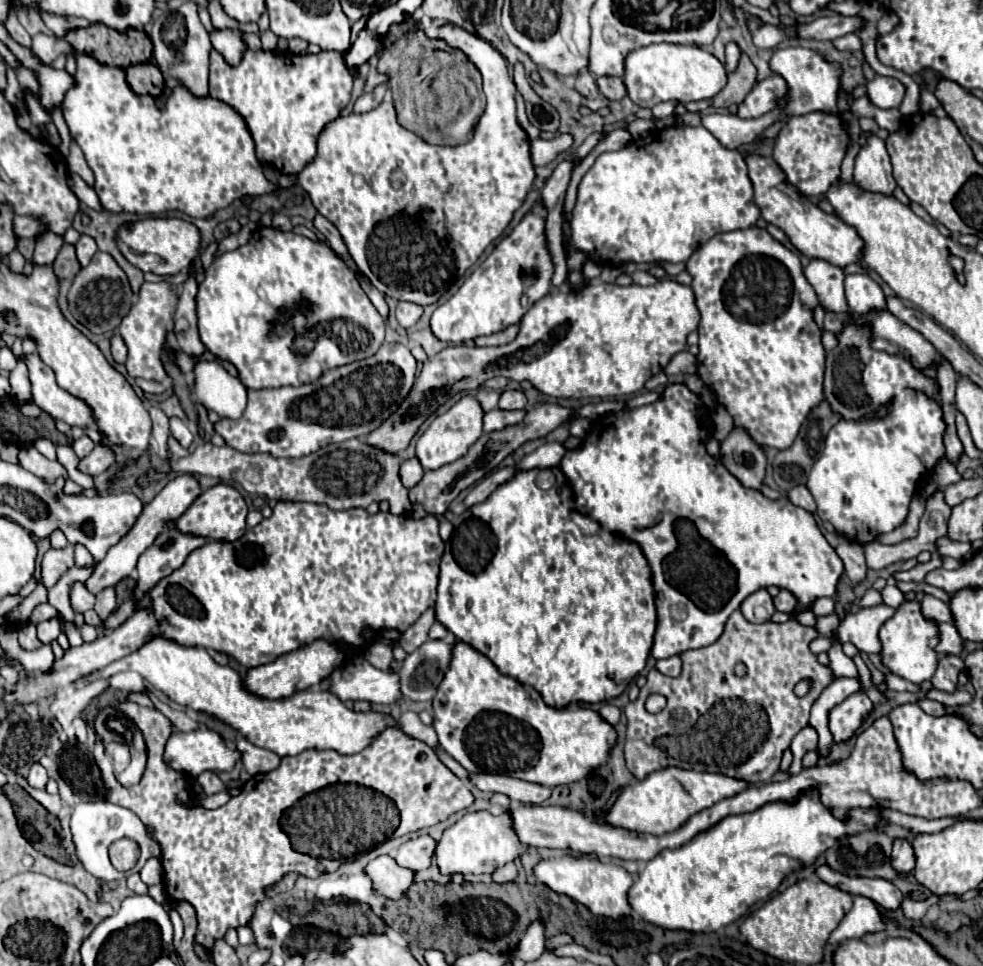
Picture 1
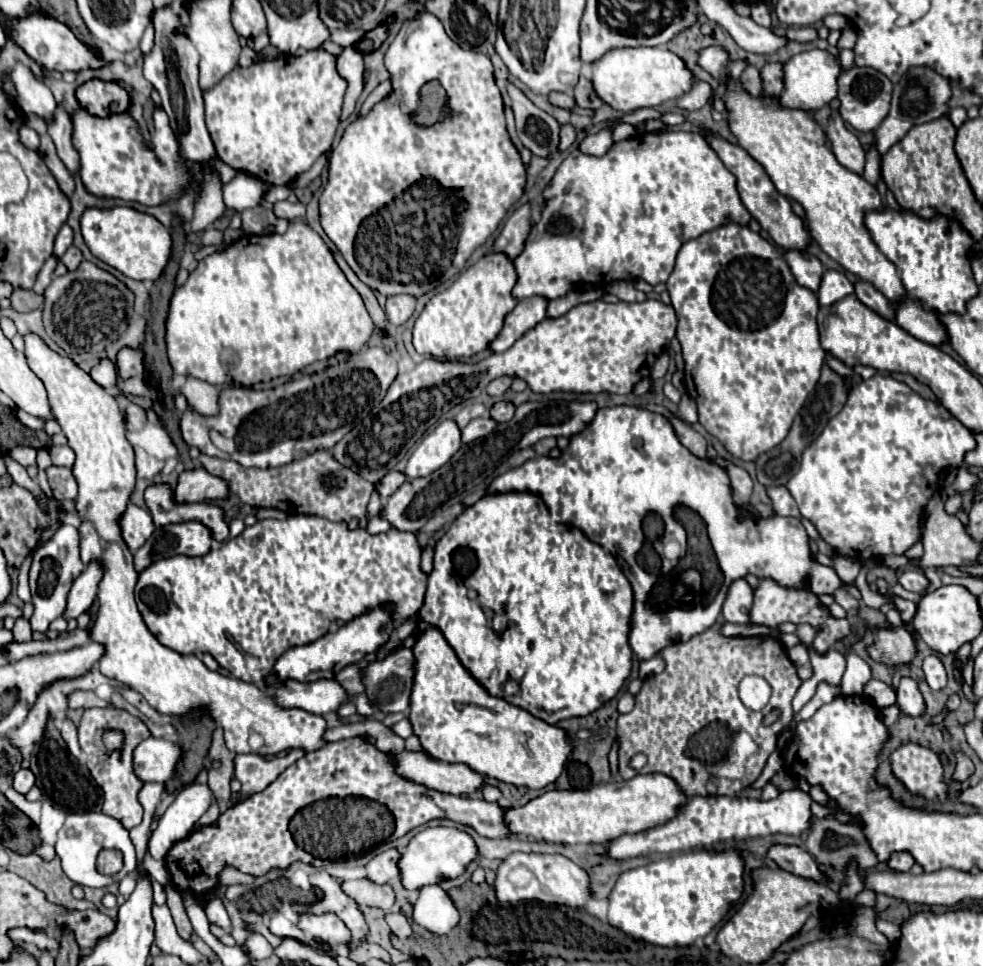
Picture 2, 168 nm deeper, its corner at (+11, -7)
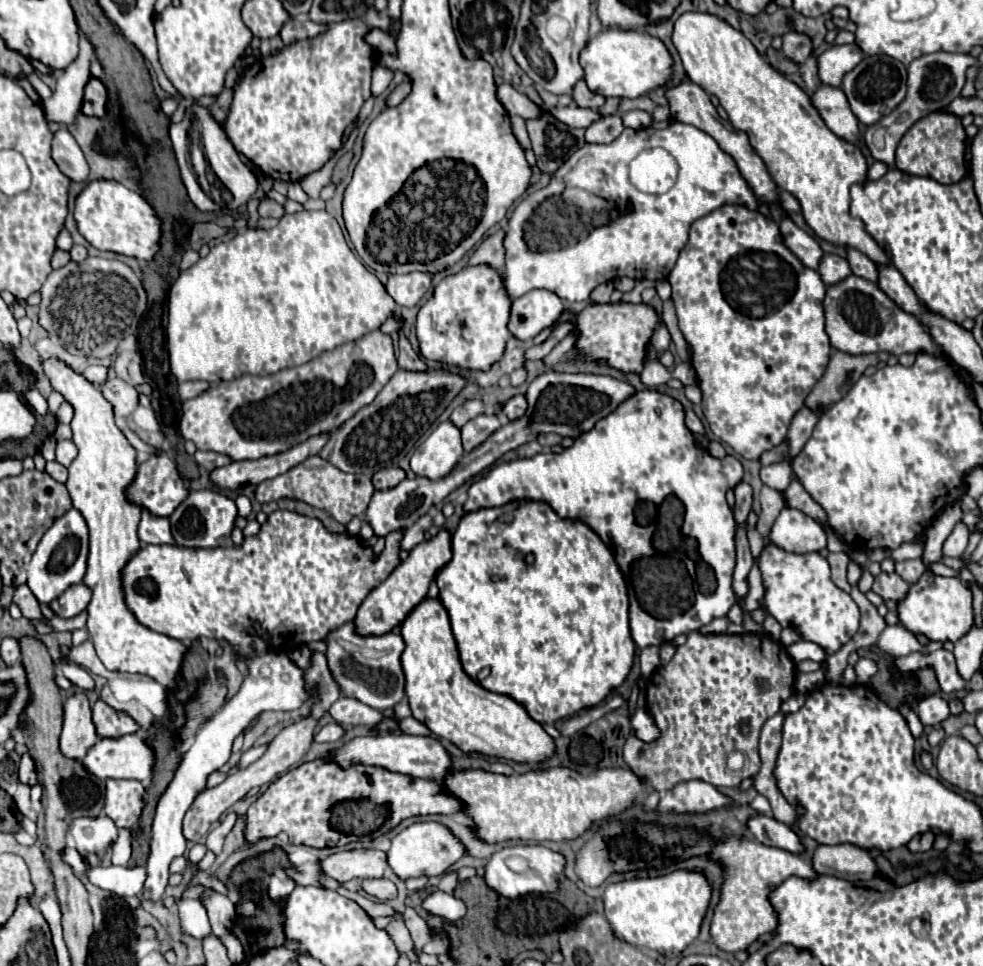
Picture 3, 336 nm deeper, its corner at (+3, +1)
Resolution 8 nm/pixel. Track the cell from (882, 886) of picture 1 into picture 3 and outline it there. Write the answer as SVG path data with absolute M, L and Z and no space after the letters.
M764 814L752 818L748 822L748 828L750 828L752 836L760 844L774 846L774 848L782 848L782 850L788 850L792 854L800 854L804 850L798 834L790 826L774 820L774 818L768 818Z

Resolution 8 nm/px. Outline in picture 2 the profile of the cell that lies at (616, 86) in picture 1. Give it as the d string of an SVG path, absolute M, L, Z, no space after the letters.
M580 76L580 82L576 84L574 88L574 100L580 108L586 108L586 110L598 110L604 102L600 102L600 98L594 94L592 90L592 82L584 76Z

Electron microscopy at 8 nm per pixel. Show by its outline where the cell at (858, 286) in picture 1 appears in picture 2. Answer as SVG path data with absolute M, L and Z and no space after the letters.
M826 270L822 274L822 282L820 282L820 288L816 294L818 294L820 306L830 306L830 304L842 300L844 296L848 296L852 292L854 292L854 286L842 272Z

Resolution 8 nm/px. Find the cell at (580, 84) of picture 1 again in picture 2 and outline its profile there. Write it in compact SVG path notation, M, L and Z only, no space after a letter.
M552 92L552 94L548 96L548 102L550 102L552 106L566 108L566 110L572 110L572 108L576 106L574 98L572 98L572 96L568 96L568 94L564 94L564 92Z

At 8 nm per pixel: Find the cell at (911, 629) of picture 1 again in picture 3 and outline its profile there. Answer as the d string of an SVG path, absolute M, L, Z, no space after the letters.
M922 694L920 698L916 698L916 712L924 726L940 724L944 718L950 716L946 700L936 694Z

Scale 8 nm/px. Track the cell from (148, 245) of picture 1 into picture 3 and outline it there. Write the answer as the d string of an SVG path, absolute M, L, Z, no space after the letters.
M96 180L88 184L76 198L74 218L80 234L98 250L110 250L136 260L152 262L160 250L162 222L156 210L138 194L114 180Z

